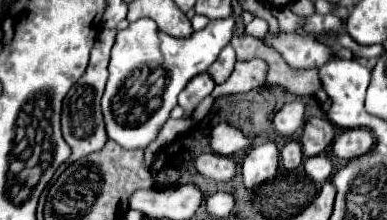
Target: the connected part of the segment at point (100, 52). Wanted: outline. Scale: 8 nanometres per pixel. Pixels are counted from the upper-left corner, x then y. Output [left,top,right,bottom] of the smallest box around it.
[62,29,117,163]

